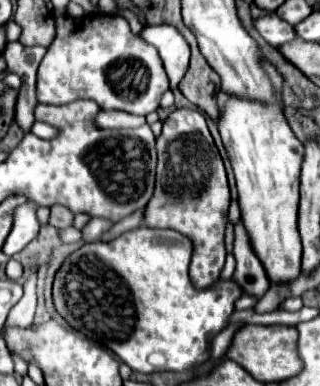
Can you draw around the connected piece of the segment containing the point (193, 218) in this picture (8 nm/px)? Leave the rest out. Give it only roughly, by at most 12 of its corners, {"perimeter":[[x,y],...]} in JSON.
{"perimeter":[[177,108],[157,138],[149,228],[193,244],[195,288],[225,264],[229,186],[204,114]]}

